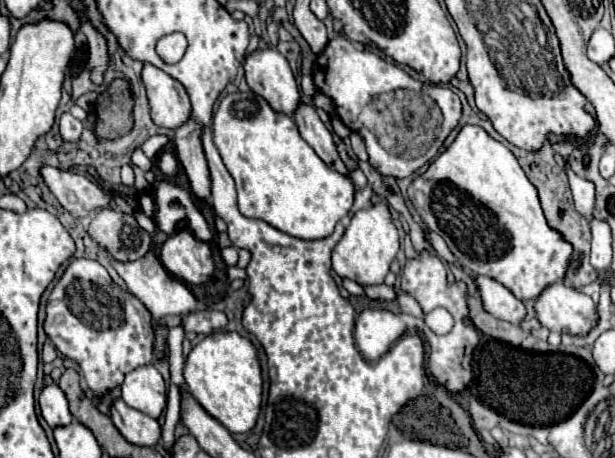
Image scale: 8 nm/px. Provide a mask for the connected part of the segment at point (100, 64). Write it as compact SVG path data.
M84 21L82 25L82 33L88 37L88 45L90 45L90 65L92 65L92 81L102 83L102 75L108 67L108 53L106 53L106 41L104 37L88 23Z

